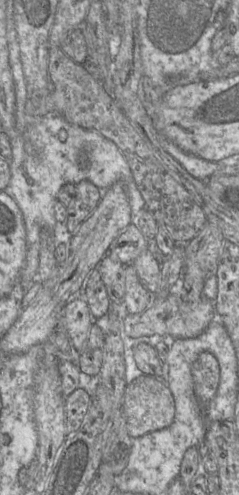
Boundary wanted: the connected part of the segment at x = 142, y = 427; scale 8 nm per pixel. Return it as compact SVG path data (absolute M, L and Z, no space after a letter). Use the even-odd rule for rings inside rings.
M143 374L126 385L122 411L126 419L127 432L134 439L169 427L175 417L175 401L163 379Z

